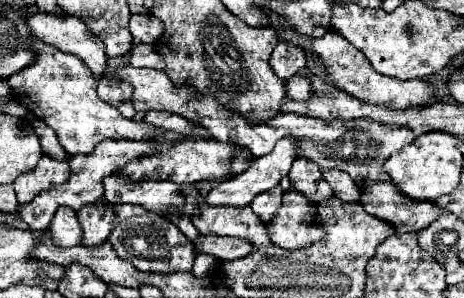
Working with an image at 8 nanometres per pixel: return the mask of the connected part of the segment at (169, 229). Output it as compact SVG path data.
M115 205L117 223L109 235L109 243L123 259L129 259L141 271L151 273L175 273L175 271L191 271L195 259L195 245L181 235L179 227L169 223L167 219L157 219L153 211L145 211L137 205Z

